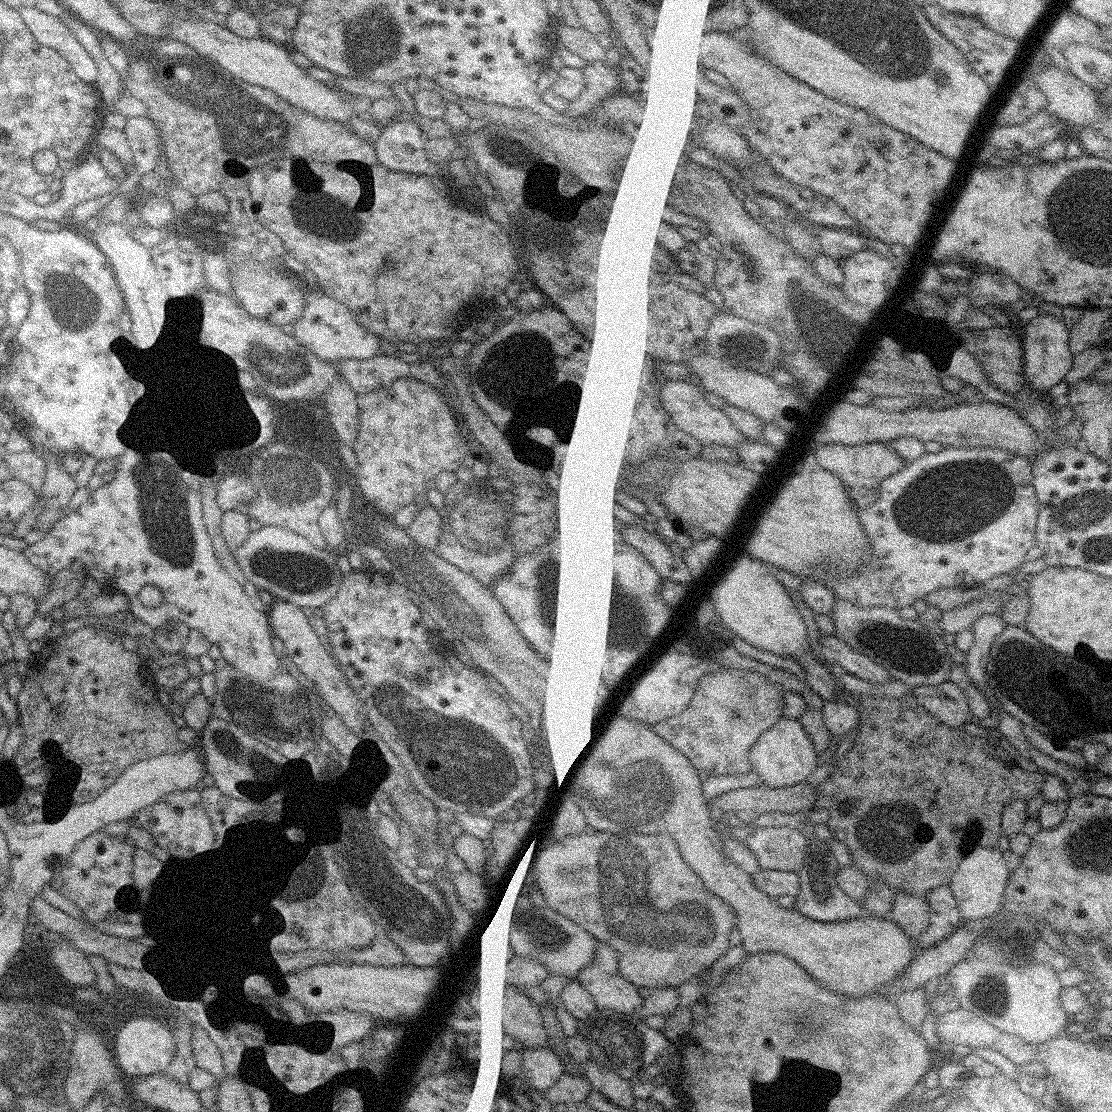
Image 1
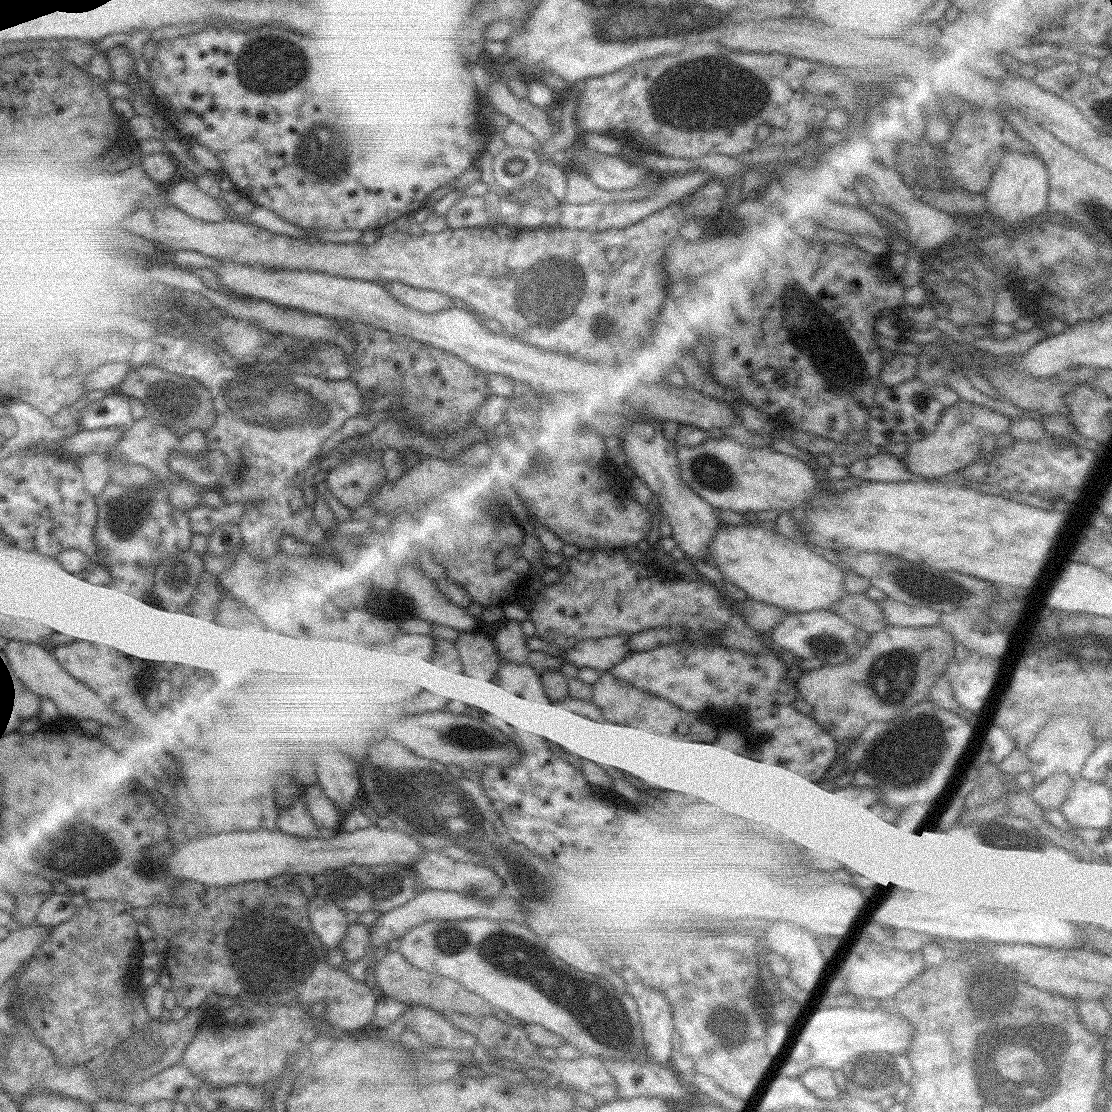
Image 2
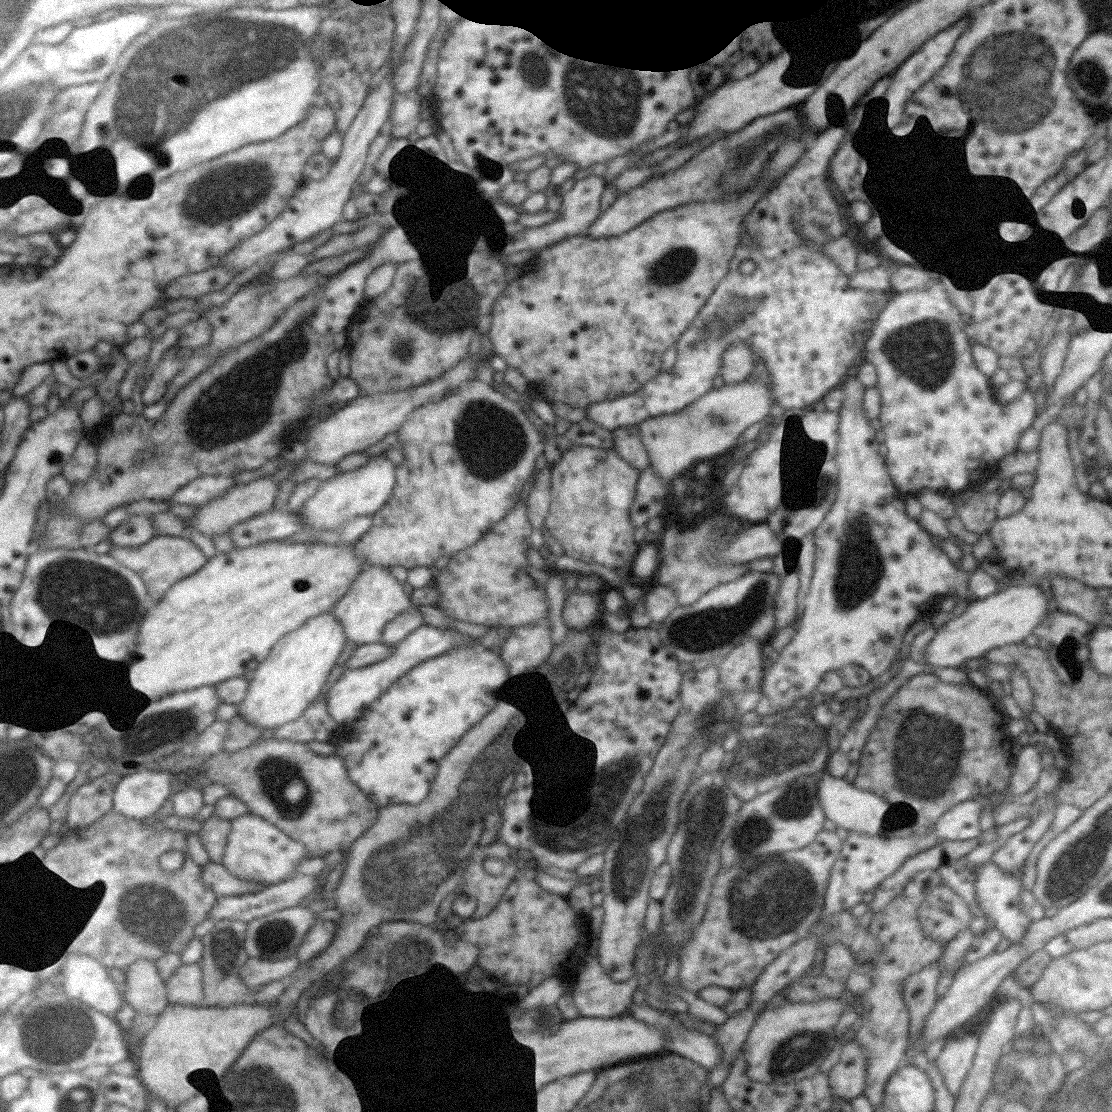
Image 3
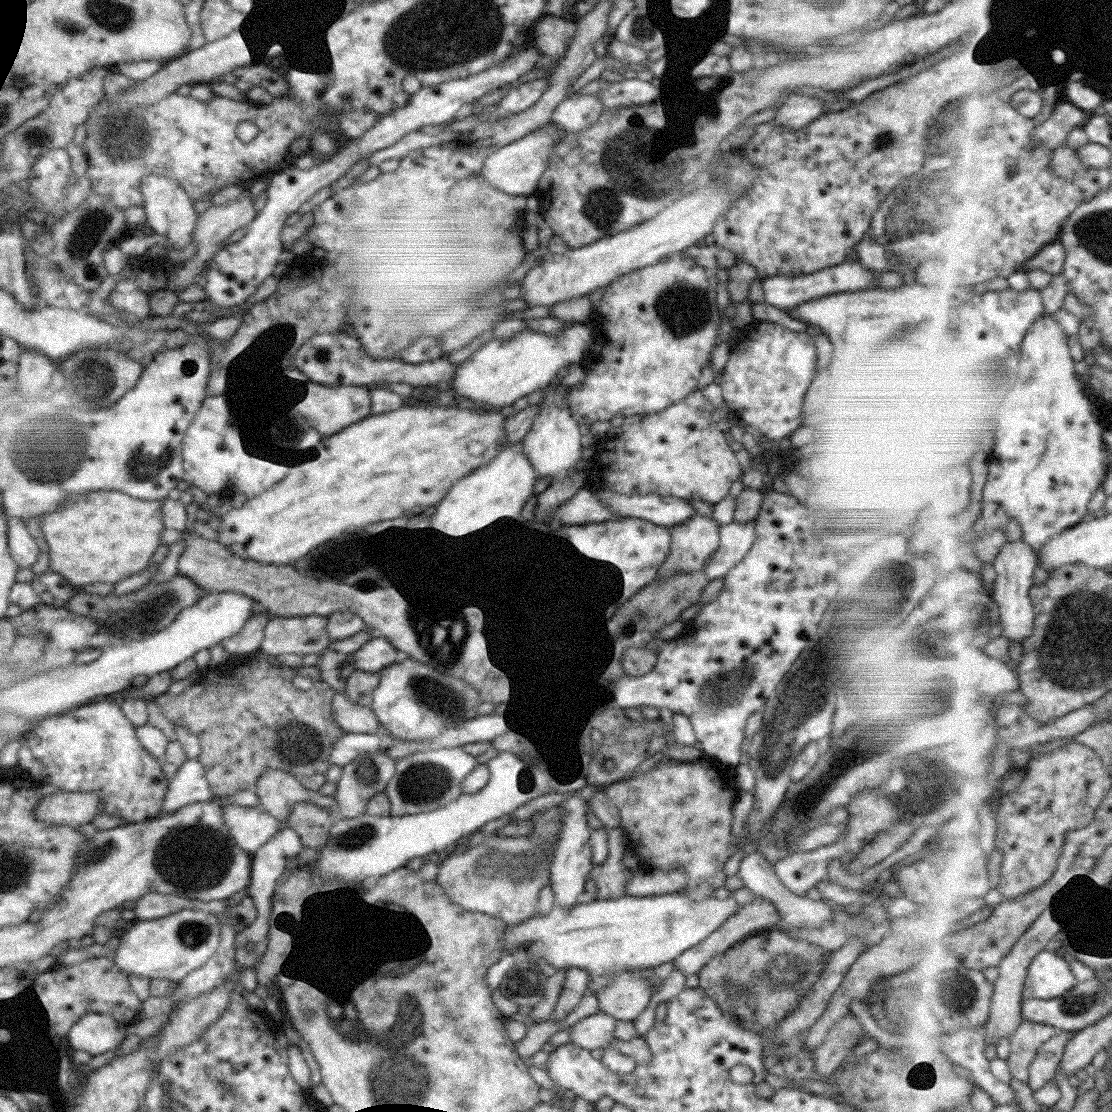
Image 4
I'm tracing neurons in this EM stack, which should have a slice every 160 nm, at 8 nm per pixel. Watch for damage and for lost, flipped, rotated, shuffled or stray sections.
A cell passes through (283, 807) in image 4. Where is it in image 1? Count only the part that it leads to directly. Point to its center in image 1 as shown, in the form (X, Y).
(909, 915)

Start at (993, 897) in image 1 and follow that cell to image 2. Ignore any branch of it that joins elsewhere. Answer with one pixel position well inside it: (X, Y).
(1088, 805)

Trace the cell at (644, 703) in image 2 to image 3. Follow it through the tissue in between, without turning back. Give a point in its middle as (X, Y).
(528, 646)

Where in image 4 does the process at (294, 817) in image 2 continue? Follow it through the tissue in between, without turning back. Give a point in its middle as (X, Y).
(1014, 568)

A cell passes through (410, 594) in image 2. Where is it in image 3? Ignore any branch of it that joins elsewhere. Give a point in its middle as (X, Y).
(713, 426)

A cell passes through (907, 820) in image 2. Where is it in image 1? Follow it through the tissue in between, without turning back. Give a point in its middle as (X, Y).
(778, 849)

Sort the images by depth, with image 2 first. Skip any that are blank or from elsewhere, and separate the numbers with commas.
2, 4, 3, 1

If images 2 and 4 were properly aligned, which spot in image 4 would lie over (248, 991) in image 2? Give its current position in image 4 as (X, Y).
(1107, 675)

